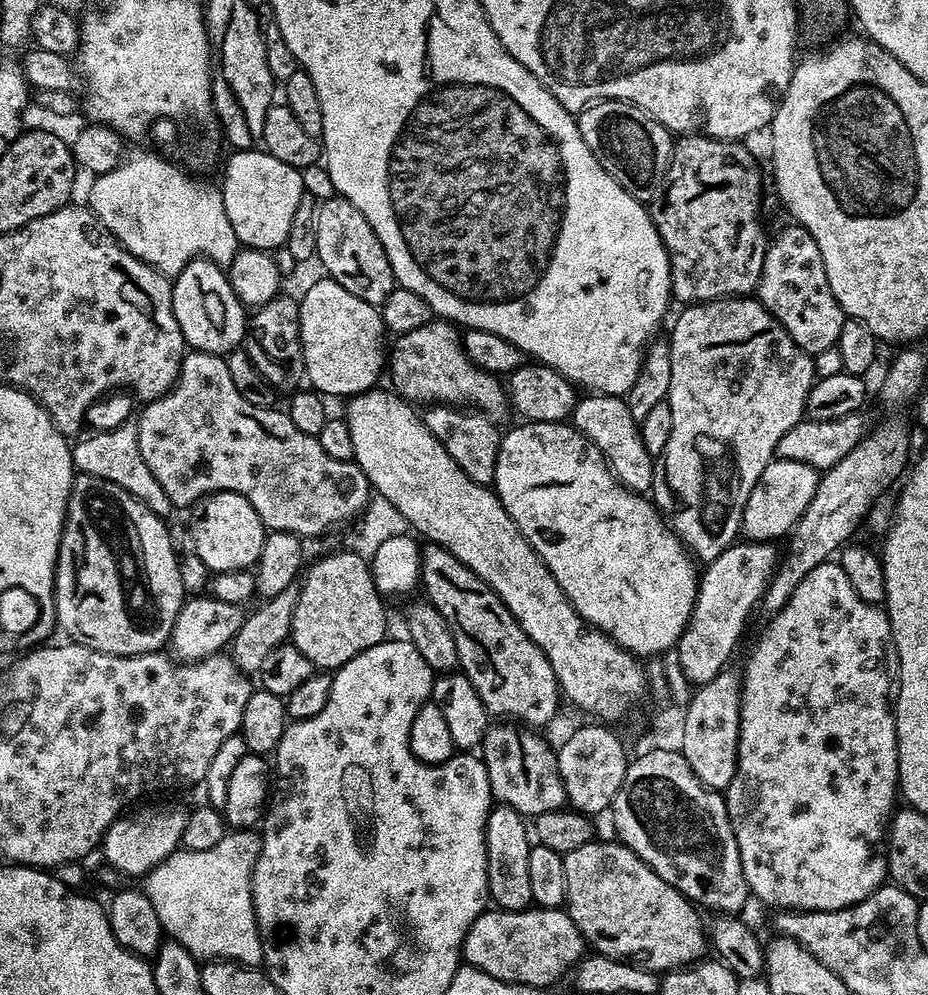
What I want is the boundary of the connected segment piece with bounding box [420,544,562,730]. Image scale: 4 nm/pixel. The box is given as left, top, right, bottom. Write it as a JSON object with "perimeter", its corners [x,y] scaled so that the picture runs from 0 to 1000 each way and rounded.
{"perimeter":[[[461,547],[453,557],[453,583],[455,593],[459,598],[460,606],[473,613],[476,621],[485,629],[489,637],[489,645],[494,649],[495,670],[501,679],[506,681],[511,693],[515,693],[515,702],[524,710],[524,714],[534,722],[555,722],[561,729],[572,730],[574,733],[585,733],[585,728],[591,728],[599,720],[599,711],[606,708],[606,696],[599,685],[599,678],[582,650],[572,643],[563,633],[563,629],[545,613],[539,598],[530,594],[530,590],[515,577],[511,577],[489,557],[470,547]]]}

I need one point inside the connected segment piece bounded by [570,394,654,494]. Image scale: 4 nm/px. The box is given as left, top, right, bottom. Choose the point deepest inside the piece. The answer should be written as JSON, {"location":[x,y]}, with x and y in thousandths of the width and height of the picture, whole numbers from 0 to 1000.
{"location":[652,423]}

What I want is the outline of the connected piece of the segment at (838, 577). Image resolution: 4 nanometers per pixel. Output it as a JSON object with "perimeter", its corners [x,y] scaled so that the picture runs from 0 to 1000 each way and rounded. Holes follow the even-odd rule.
{"perimeter":[[[893,565],[893,566],[890,566],[890,567],[883,567],[883,568],[881,568],[881,569],[877,569],[877,573],[873,573],[873,577],[869,577],[869,581],[864,581],[864,585],[860,585],[860,589],[859,589],[859,590],[858,590],[858,592],[857,592],[857,593],[856,593],[856,597],[851,597],[851,603],[850,603],[850,604],[849,604],[849,605],[847,605],[847,609],[843,609],[843,613],[842,613],[842,614],[841,614],[841,615],[838,615],[838,616],[835,616],[835,618],[833,618],[833,619],[832,619],[832,620],[831,620],[831,622],[829,622],[829,623],[832,623],[832,624],[830,624],[830,625],[829,625],[829,627],[828,627],[828,628],[825,628],[825,629],[824,629],[824,631],[823,631],[823,632],[821,632],[821,633],[820,633],[820,635],[819,635],[819,640],[817,640],[817,641],[816,641],[816,643],[815,643],[815,644],[813,644],[813,645],[811,645],[811,647],[810,647],[810,652],[808,652],[808,653],[807,653],[807,655],[806,655],[806,664],[804,664],[804,665],[803,665],[803,667],[802,667],[802,675],[801,675],[801,674],[800,674],[800,690],[798,690],[798,693],[797,693],[797,745],[796,745],[796,746],[795,746],[795,762],[794,762],[794,763],[793,763],[793,777],[792,777],[792,778],[791,778],[791,782],[790,782],[790,783],[789,783],[789,785],[788,785],[788,786],[787,786],[787,790],[786,790],[786,791],[784,791],[784,792],[783,792],[783,794],[782,794],[782,803],[783,803],[783,805],[784,805],[784,821],[786,821],[786,822],[787,822],[787,826],[788,826],[788,827],[789,827],[789,833],[790,833],[790,834],[791,834],[791,842],[792,842],[792,843],[793,843],[793,845],[794,845],[794,846],[795,846],[795,850],[796,850],[796,851],[797,851],[797,858],[798,858],[798,860],[801,860],[801,861],[803,861],[803,862],[805,862],[805,863],[806,863],[806,865],[805,865],[805,868],[804,868],[804,875],[805,875],[805,878],[806,878],[806,883],[807,883],[807,886],[806,886],[806,895],[807,895],[807,897],[810,897],[810,898],[813,898],[813,901],[814,901],[814,904],[815,904],[815,901],[816,901],[816,903],[817,903],[817,904],[819,904],[819,905],[820,905],[820,907],[821,907],[821,908],[823,908],[823,909],[829,909],[829,911],[830,911],[830,912],[832,912],[832,915],[841,915],[841,914],[845,914],[845,915],[857,915],[857,916],[860,916],[860,917],[898,917],[898,916],[899,916],[899,915],[907,915],[907,914],[908,914],[908,913],[911,913],[911,912],[912,912],[912,911],[920,911],[920,910],[921,910],[921,909],[923,909],[923,908],[925,908],[925,907],[929,907],[929,906],[930,906],[930,905],[932,905],[932,904],[933,904],[933,903],[934,903],[934,901],[936,901],[936,899],[938,899],[938,898],[942,898],[942,894],[946,894],[946,893],[947,893],[947,892],[948,892],[948,889],[949,889],[949,888],[952,888],[952,887],[954,887],[954,884],[955,884],[955,881],[956,881],[956,880],[957,880],[957,861],[956,861],[956,859],[955,859],[955,852],[954,852],[954,849],[953,849],[953,847],[954,847],[954,844],[955,844],[955,835],[956,835],[956,833],[957,833],[957,825],[958,825],[958,824],[960,824],[960,823],[961,823],[961,818],[962,818],[962,815],[963,815],[963,813],[964,813],[964,812],[966,812],[966,811],[967,811],[967,808],[966,808],[966,800],[967,800],[967,804],[968,804],[968,789],[969,789],[969,786],[970,786],[970,779],[969,779],[969,778],[968,778],[968,750],[967,750],[967,749],[966,749],[966,745],[964,745],[964,743],[966,743],[966,721],[964,721],[964,719],[963,719],[963,708],[962,708],[962,705],[961,705],[961,704],[960,704],[960,703],[959,703],[959,696],[960,696],[960,695],[961,695],[961,694],[962,694],[962,691],[963,691],[963,676],[964,676],[964,675],[966,675],[966,674],[967,674],[967,671],[968,671],[968,668],[967,668],[967,665],[966,665],[966,650],[964,650],[964,649],[963,649],[963,645],[962,645],[962,644],[961,644],[961,630],[960,630],[960,629],[959,629],[959,625],[958,625],[958,624],[957,624],[957,617],[956,617],[956,614],[954,614],[954,612],[953,612],[953,611],[952,611],[952,610],[949,610],[949,608],[947,608],[947,607],[934,607],[934,605],[932,605],[932,603],[930,603],[930,602],[929,602],[929,601],[925,601],[925,597],[923,597],[923,596],[922,596],[922,595],[921,595],[921,593],[920,593],[920,589],[916,589],[916,581],[912,581],[912,573],[907,573],[907,569],[906,569],[906,568],[905,568],[905,567],[904,567],[904,566],[903,566],[903,565]],[[848,840],[850,840],[850,842],[851,842],[851,843],[853,843],[853,844],[858,844],[858,848],[859,848],[859,852],[858,852],[858,860],[859,860],[859,864],[858,864],[858,868],[859,868],[859,870],[860,870],[860,871],[862,871],[862,872],[858,872],[858,873],[856,873],[856,874],[855,874],[855,876],[853,876],[853,872],[852,872],[852,870],[851,870],[851,869],[849,869],[849,852],[848,852],[848,850],[847,850],[847,849],[845,849],[845,843],[847,843],[847,842],[848,842]]]}

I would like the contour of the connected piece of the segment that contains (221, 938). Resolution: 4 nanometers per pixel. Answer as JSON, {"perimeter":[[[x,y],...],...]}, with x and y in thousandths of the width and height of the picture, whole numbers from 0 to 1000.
{"perimeter":[[[270,832],[242,835],[239,846],[226,850],[226,854],[191,854],[172,868],[166,870],[154,881],[153,894],[162,903],[175,927],[178,938],[191,945],[213,966],[249,965],[252,969],[262,969],[279,974],[284,968],[282,943],[274,919],[272,906],[272,879],[282,854],[280,836]]]}

